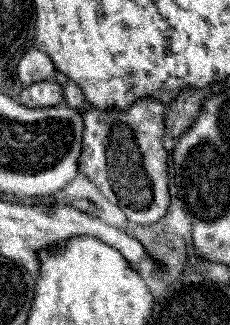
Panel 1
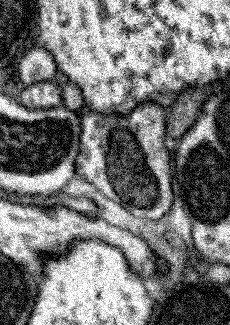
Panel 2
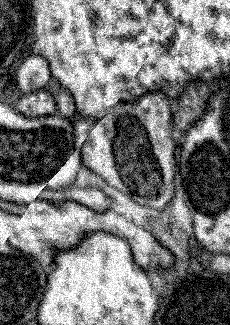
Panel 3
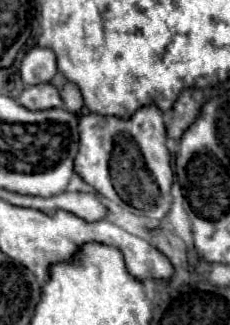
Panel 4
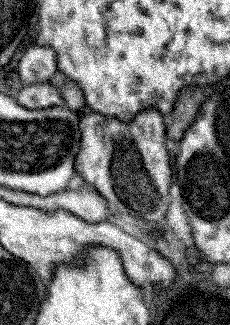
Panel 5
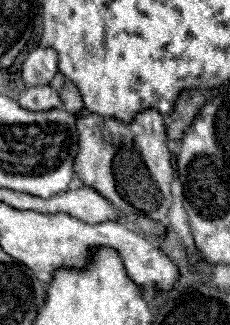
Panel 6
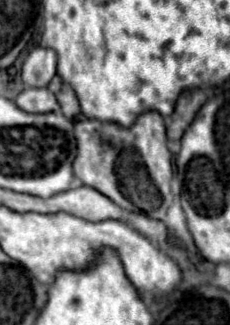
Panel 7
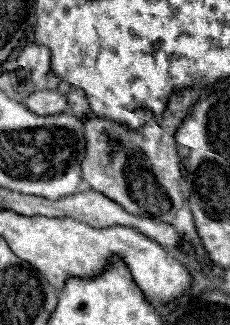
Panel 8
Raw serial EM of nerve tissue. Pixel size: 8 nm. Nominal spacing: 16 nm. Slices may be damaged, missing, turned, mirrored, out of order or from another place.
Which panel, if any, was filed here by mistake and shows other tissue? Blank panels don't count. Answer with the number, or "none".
none

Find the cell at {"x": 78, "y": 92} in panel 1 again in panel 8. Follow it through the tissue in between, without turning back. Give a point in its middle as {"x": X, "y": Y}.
{"x": 77, "y": 100}

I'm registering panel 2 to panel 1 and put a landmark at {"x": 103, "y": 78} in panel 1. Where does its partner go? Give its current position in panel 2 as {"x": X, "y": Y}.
{"x": 103, "y": 79}

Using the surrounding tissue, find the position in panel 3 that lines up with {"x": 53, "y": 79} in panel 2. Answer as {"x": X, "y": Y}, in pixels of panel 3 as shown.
{"x": 48, "y": 86}

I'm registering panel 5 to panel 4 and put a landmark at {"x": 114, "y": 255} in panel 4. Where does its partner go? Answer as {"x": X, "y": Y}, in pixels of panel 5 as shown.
{"x": 113, "y": 257}

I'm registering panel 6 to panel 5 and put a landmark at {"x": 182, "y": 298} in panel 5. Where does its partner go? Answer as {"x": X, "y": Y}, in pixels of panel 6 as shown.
{"x": 182, "y": 297}

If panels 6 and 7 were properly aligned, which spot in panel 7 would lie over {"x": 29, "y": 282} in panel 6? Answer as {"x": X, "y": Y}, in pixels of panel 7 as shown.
{"x": 27, "y": 284}

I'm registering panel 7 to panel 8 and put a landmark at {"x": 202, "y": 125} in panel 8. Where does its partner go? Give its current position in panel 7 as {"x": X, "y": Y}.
{"x": 210, "y": 127}

